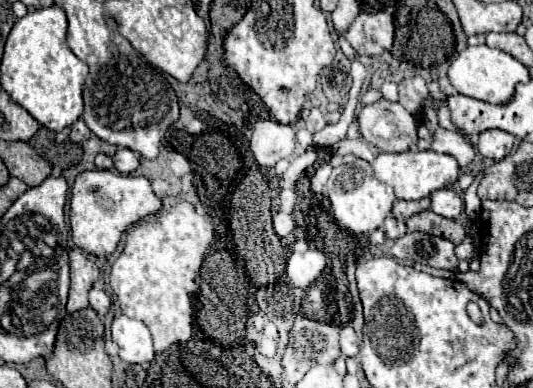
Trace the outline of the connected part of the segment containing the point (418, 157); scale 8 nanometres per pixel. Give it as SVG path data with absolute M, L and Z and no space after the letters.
M433 150L425 152L401 152L401 154L379 154L373 162L375 178L393 186L399 200L421 200L439 188L451 188L459 178L459 164L449 154L437 154Z

